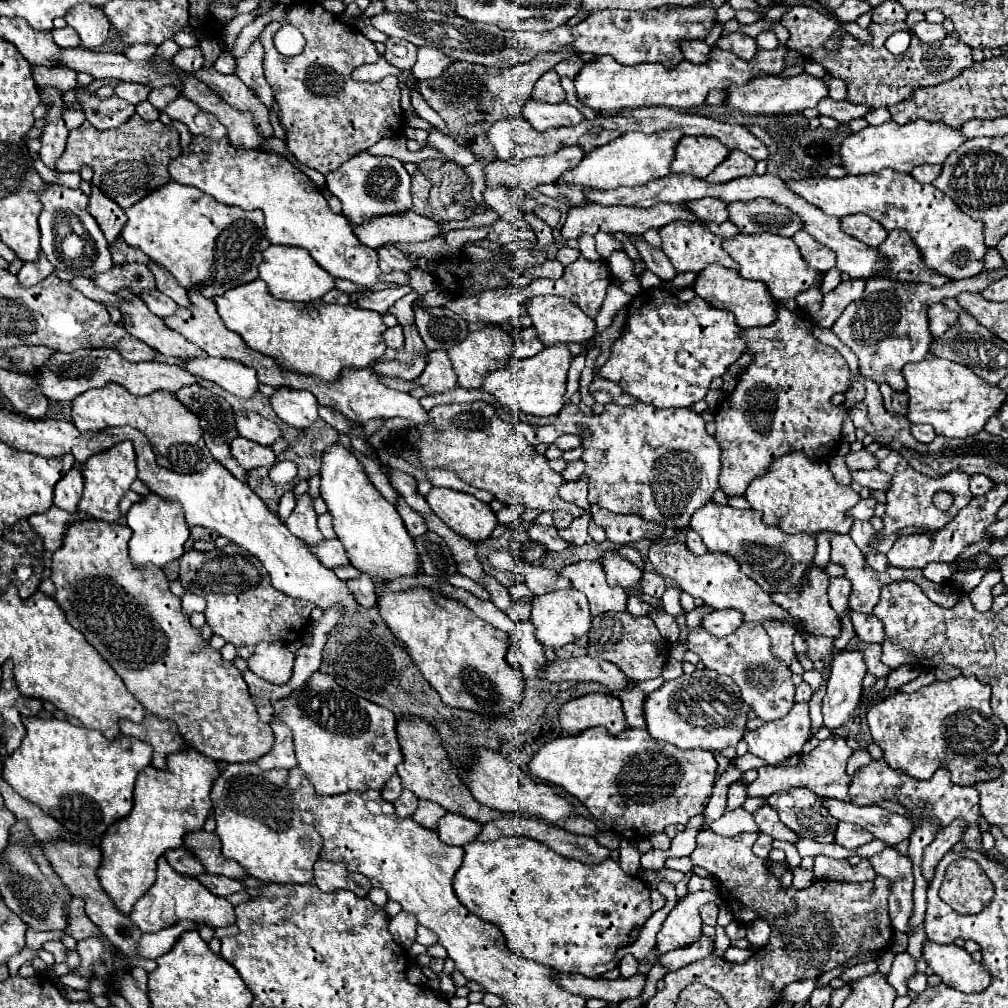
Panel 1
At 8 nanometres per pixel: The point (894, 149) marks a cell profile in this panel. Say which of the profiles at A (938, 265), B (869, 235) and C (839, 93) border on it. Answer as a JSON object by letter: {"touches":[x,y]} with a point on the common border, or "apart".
{"A":{"touches":[879,170]},"B":"apart","C":"apart"}

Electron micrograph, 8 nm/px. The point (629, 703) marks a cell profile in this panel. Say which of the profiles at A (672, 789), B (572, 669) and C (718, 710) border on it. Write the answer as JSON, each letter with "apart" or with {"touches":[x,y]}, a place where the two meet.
{"A":{"touches":[636,727]},"B":{"touches":[625,687]},"C":{"touches":[643,703]}}

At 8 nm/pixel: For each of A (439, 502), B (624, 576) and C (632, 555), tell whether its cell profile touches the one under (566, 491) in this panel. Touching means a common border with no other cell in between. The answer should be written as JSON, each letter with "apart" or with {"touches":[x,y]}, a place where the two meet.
{"A":"apart","B":"apart","C":"apart"}

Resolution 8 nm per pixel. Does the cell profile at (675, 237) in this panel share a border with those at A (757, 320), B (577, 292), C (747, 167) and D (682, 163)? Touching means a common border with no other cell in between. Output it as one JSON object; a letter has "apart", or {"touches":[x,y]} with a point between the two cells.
{"A":{"touches":[718,265]},"B":"apart","C":"apart","D":"apart"}

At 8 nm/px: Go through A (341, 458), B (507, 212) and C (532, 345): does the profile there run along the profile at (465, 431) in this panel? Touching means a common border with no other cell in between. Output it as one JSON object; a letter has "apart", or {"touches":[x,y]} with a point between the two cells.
{"A":"apart","B":"apart","C":"apart"}

